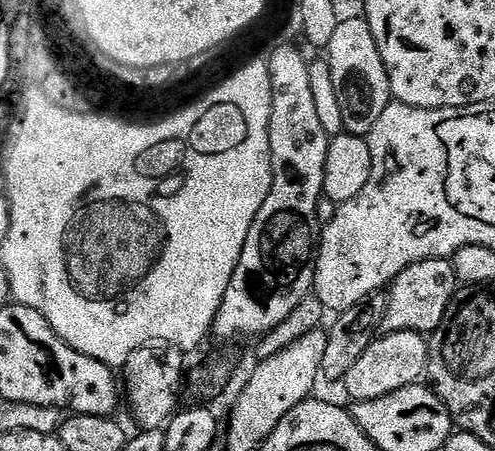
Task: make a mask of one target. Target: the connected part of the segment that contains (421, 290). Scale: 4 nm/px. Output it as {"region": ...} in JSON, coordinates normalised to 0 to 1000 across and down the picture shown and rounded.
{"region":[[[905,574],[846,579],[806,605],[784,639],[786,674],[774,681],[774,725],[790,734],[873,738],[891,723],[909,672],[925,652],[927,630],[913,581]]]}

